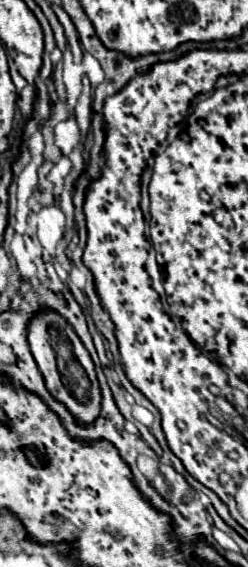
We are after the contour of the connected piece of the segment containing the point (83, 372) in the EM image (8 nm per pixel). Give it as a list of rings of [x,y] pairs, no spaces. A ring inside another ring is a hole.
[[[40,309],[28,323],[28,345],[44,375],[48,391],[62,401],[80,423],[92,423],[100,413],[100,387],[94,373],[94,363],[72,325],[56,311]]]

